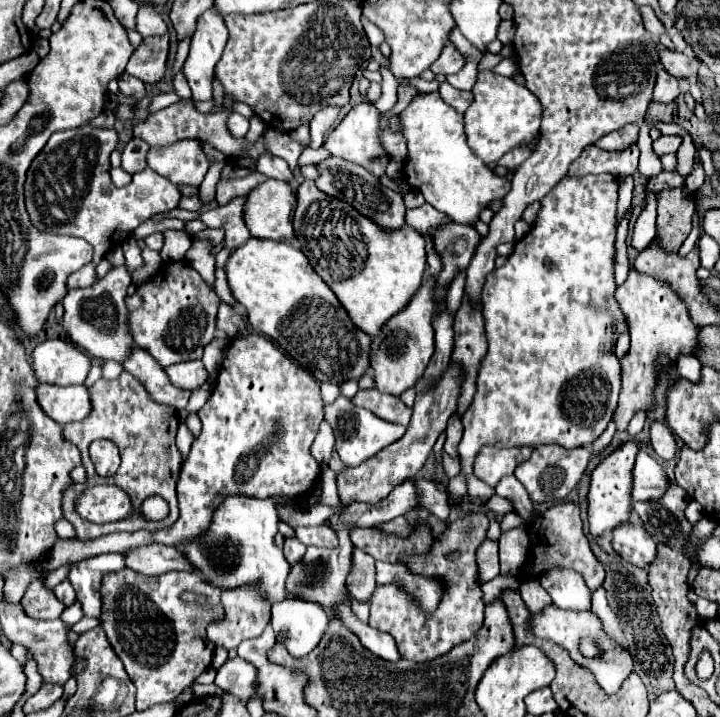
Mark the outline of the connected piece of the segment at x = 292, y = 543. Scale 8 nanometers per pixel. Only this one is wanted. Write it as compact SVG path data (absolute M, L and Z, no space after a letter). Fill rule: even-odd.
M286 537L284 539L283 550L286 561L288 563L296 563L296 561L300 561L304 557L306 547L302 547L302 543L296 537Z

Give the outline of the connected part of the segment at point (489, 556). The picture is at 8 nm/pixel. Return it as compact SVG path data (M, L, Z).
M486 539L478 547L476 555L478 555L478 567L480 567L482 581L490 581L490 579L500 575L500 567L498 567L498 541Z

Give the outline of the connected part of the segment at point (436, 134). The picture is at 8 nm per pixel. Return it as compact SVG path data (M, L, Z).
M440 93L416 97L406 111L400 113L400 133L408 143L408 157L402 167L404 181L454 223L476 223L480 211L486 209L490 201L502 199L510 191L510 179L498 177L486 163L474 157L466 141L464 117L444 103Z

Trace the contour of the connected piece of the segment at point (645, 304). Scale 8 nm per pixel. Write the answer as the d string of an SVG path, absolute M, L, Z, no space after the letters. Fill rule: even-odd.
M630 269L628 279L616 289L614 295L628 321L630 333L630 349L620 359L622 389L618 409L614 411L616 431L626 431L636 411L650 413L654 409L654 387L660 379L660 369L668 369L670 363L676 363L680 355L696 355L700 341L698 327L692 323L686 303L672 291L668 283Z

